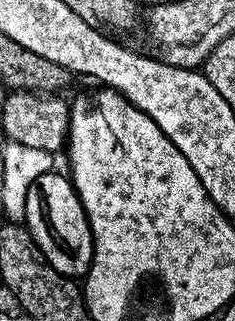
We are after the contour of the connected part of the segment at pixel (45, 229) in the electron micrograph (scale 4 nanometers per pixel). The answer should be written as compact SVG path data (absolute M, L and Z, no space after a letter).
M52 170L41 174L41 178L37 178L37 182L33 182L27 199L25 224L31 237L53 266L53 270L72 278L86 277L87 269L92 265L91 227L79 195L75 193L75 185L64 173L62 176L58 170Z

